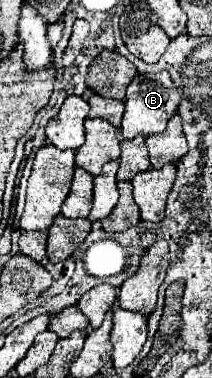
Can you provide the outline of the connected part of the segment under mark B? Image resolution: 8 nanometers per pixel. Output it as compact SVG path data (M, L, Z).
M160 71L160 73L146 73L146 75L138 75L132 79L132 83L126 89L126 111L122 117L122 135L126 139L132 139L136 135L152 135L152 133L160 133L164 131L170 115L174 115L174 111L180 105L180 93L174 87L174 83L170 81L168 71Z

